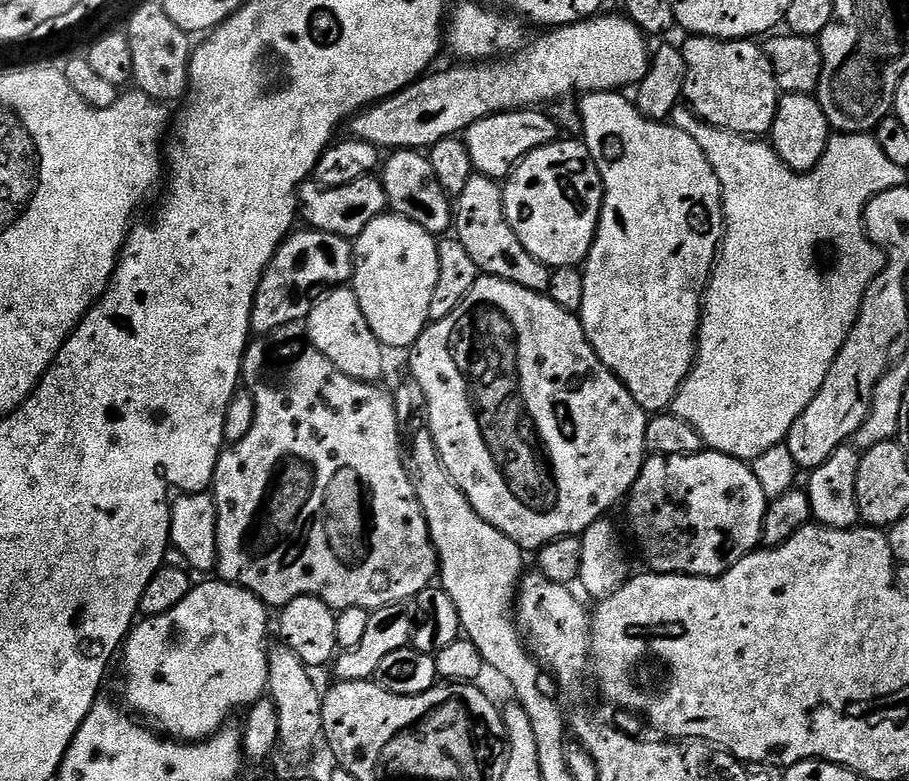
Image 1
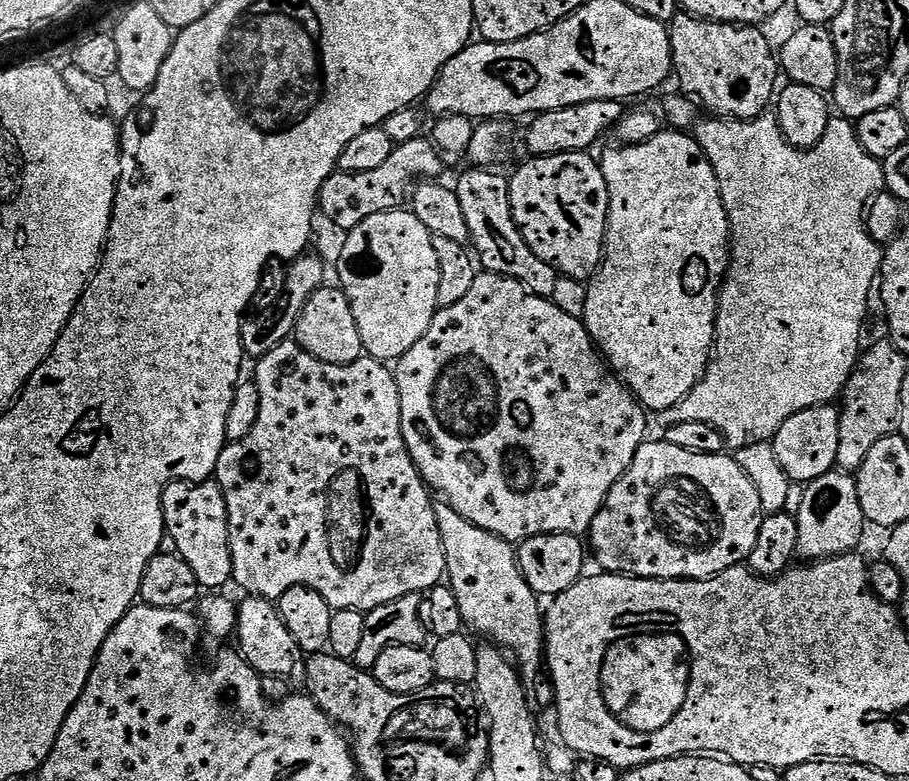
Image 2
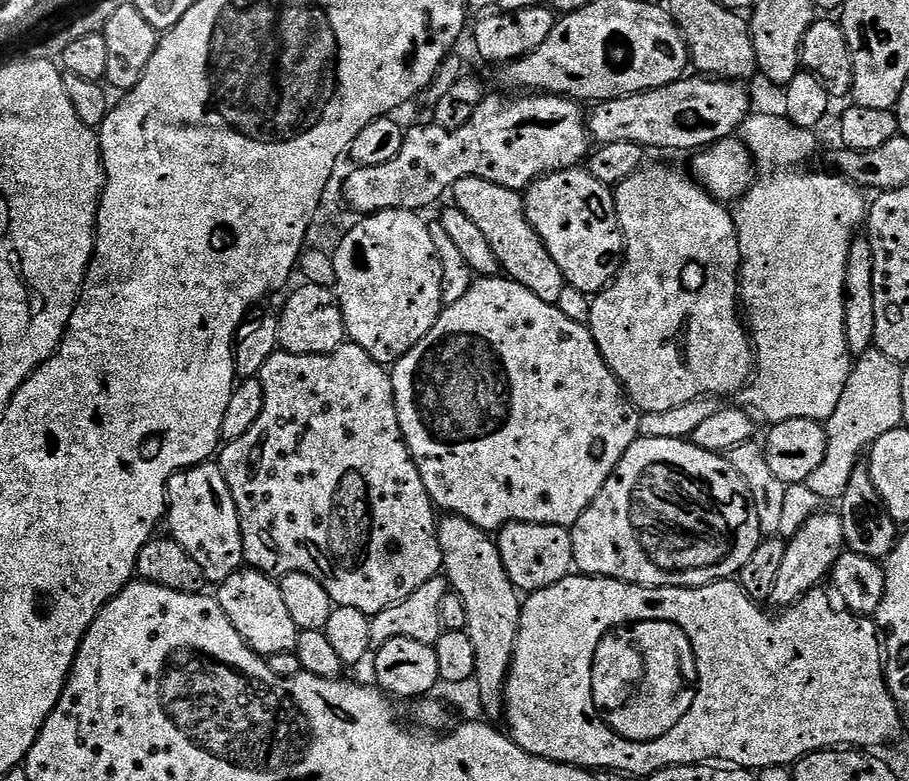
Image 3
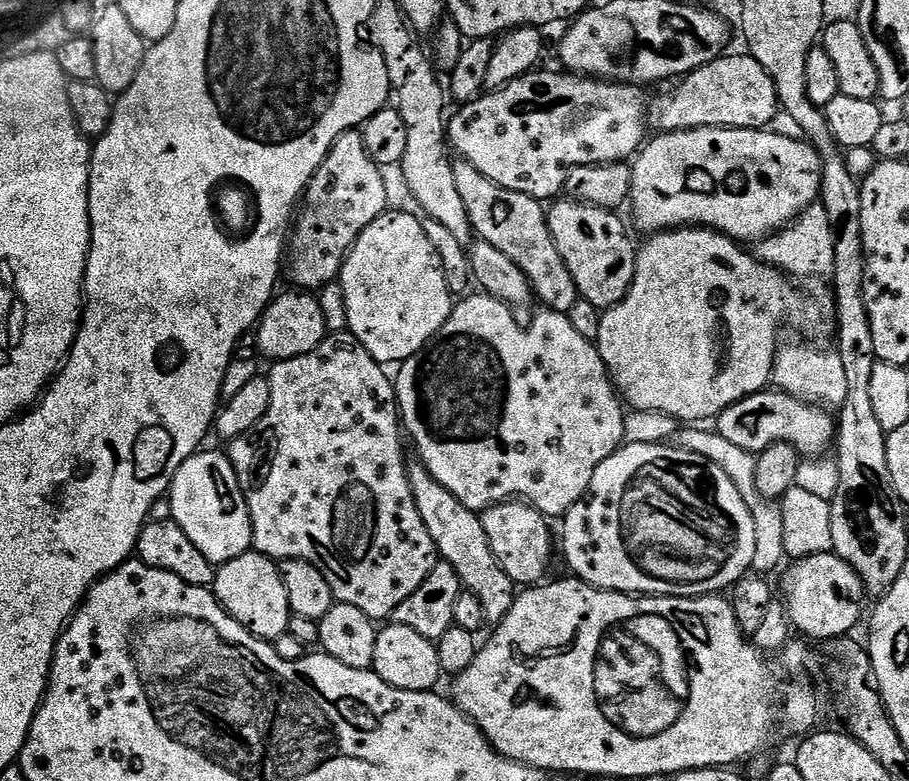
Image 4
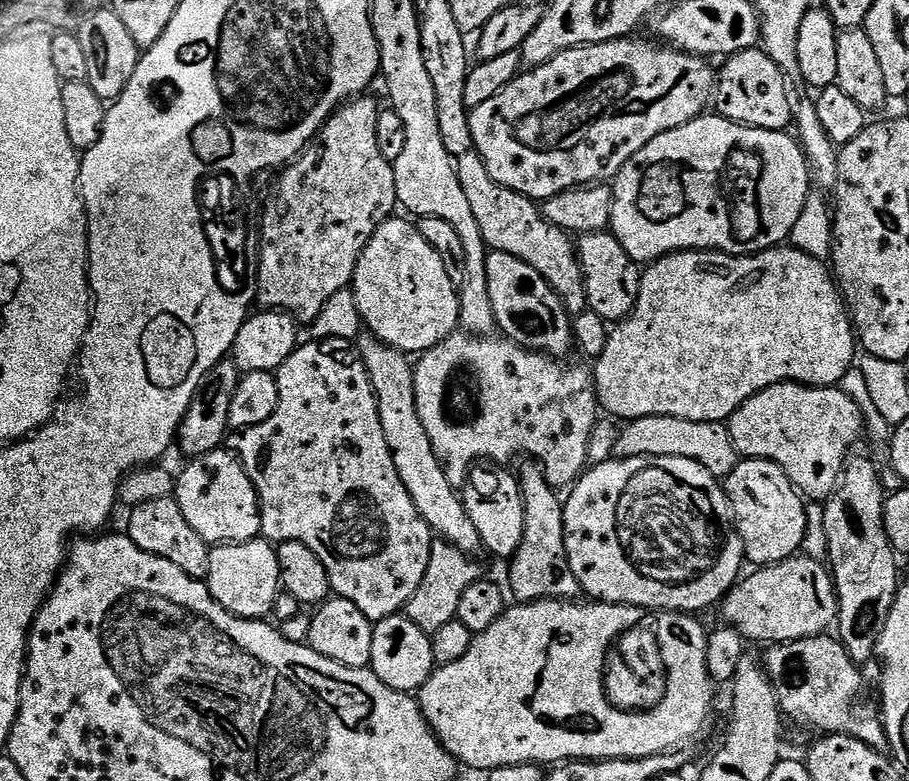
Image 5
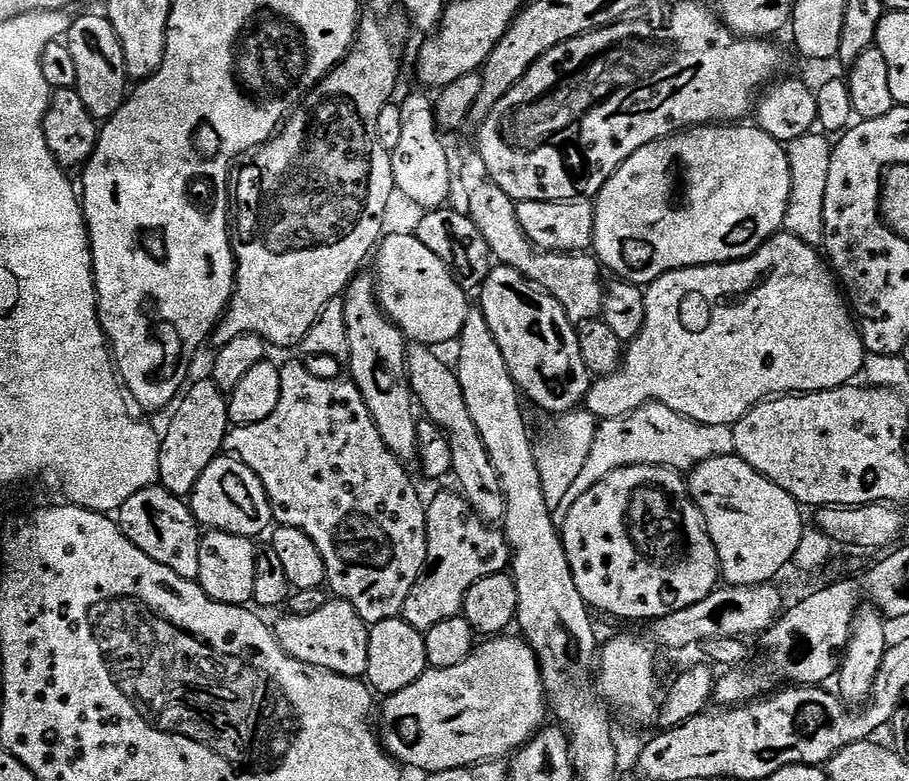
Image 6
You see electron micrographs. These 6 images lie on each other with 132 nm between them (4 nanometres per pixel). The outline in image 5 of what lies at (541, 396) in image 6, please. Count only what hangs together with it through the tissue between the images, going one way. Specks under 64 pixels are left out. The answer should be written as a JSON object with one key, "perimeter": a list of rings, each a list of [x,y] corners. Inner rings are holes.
{"perimeter":[[[489,251],[486,283],[490,286],[490,302],[494,305],[497,329],[507,339],[530,352],[542,352],[553,358],[567,357],[564,355],[568,347],[571,349],[574,344],[572,320],[558,294],[554,294],[546,278],[542,278],[534,266],[526,266],[526,262],[522,262],[522,258],[514,258],[514,254]]]}

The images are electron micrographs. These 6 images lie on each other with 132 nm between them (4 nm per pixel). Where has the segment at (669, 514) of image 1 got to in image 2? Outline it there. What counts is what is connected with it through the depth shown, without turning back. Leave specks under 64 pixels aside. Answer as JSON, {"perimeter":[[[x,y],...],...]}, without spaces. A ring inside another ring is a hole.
{"perimeter":[[[645,442],[640,445],[634,454],[628,469],[614,482],[602,510],[594,518],[590,529],[592,544],[590,540],[590,552],[596,555],[596,560],[601,564],[603,571],[617,576],[637,576],[647,580],[711,580],[713,576],[743,565],[748,555],[754,550],[754,542],[758,542],[758,530],[762,526],[765,513],[762,510],[762,502],[758,499],[758,490],[754,490],[754,482],[746,478],[742,466],[731,455],[721,454],[711,456],[710,454],[694,454],[690,450],[682,450],[682,446],[674,446],[667,442],[651,444]]]}

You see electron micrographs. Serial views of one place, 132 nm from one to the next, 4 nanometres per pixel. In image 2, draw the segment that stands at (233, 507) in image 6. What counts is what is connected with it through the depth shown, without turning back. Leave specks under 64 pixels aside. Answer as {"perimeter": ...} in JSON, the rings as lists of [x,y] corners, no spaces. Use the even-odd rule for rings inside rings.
{"perimeter":[[[215,479],[201,480],[195,484],[189,480],[176,480],[167,484],[162,498],[164,526],[167,539],[175,555],[181,556],[198,574],[198,582],[204,590],[224,590],[233,583],[230,554],[230,530],[226,514],[226,498]]]}

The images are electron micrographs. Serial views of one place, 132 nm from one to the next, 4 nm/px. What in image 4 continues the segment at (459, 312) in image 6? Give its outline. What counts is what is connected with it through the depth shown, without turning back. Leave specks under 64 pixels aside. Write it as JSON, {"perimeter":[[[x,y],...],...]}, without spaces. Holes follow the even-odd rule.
{"perimeter":[[[392,211],[362,230],[338,277],[346,298],[347,331],[385,366],[399,365],[422,351],[442,330],[454,307],[434,242],[426,238],[424,220]]]}

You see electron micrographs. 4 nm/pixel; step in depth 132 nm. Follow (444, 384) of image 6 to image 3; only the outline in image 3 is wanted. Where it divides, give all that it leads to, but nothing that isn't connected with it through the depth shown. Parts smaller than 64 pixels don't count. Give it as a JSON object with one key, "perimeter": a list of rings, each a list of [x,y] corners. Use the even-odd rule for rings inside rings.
{"perimeter":[[[513,522],[499,529],[495,541],[502,558],[502,566],[506,566],[510,582],[521,593],[531,594],[546,590],[546,586],[562,582],[573,571],[572,533],[562,526]]]}

